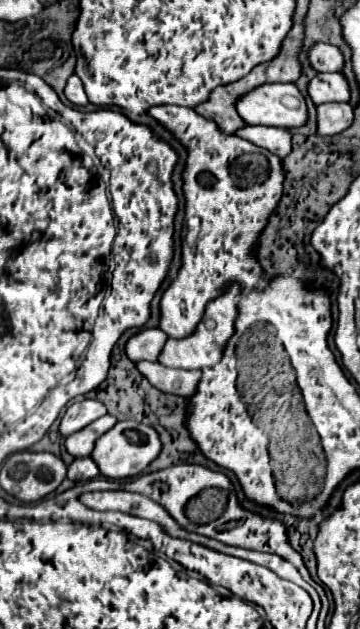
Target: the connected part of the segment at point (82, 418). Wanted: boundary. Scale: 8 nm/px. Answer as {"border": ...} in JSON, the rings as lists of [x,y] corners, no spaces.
{"border":[[[85,399],[81,403],[73,403],[65,411],[65,415],[61,419],[61,425],[59,425],[59,431],[61,431],[61,435],[67,437],[67,435],[79,431],[81,427],[87,427],[95,419],[103,417],[105,413],[107,413],[105,405],[99,403],[99,401],[95,401],[95,399]]]}

